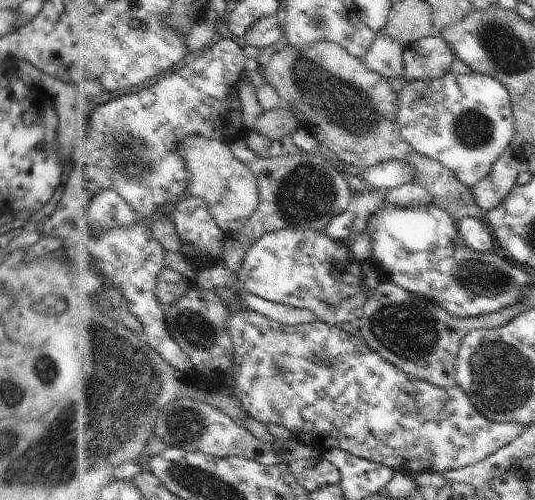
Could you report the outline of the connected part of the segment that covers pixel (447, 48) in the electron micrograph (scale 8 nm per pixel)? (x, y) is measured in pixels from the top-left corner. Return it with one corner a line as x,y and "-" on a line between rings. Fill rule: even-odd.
445,37
426,38
406,49
405,79
412,83
446,77
458,57

